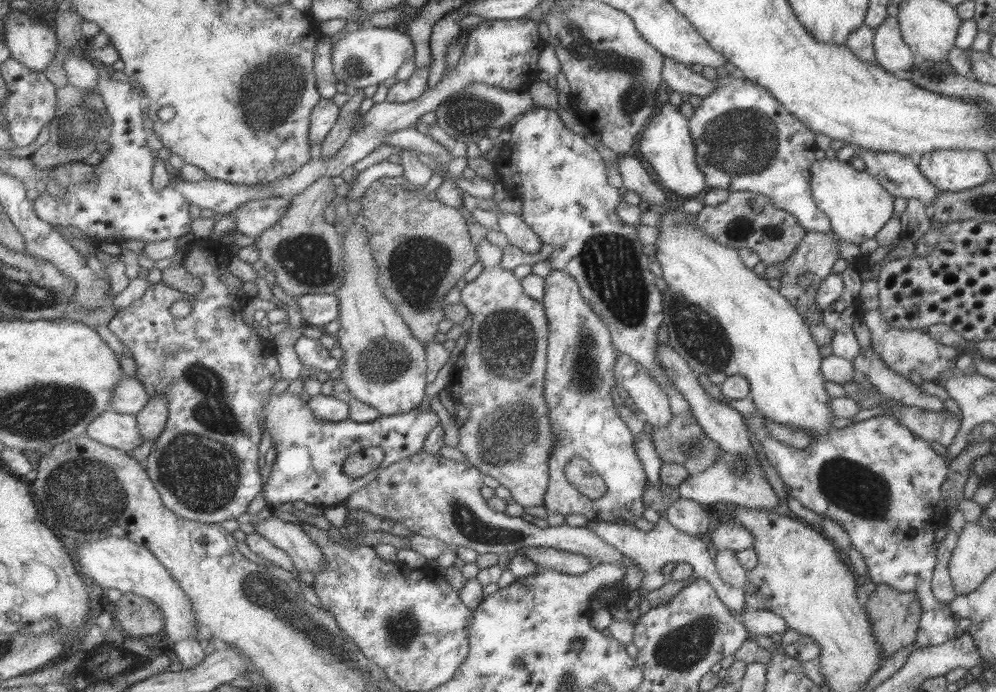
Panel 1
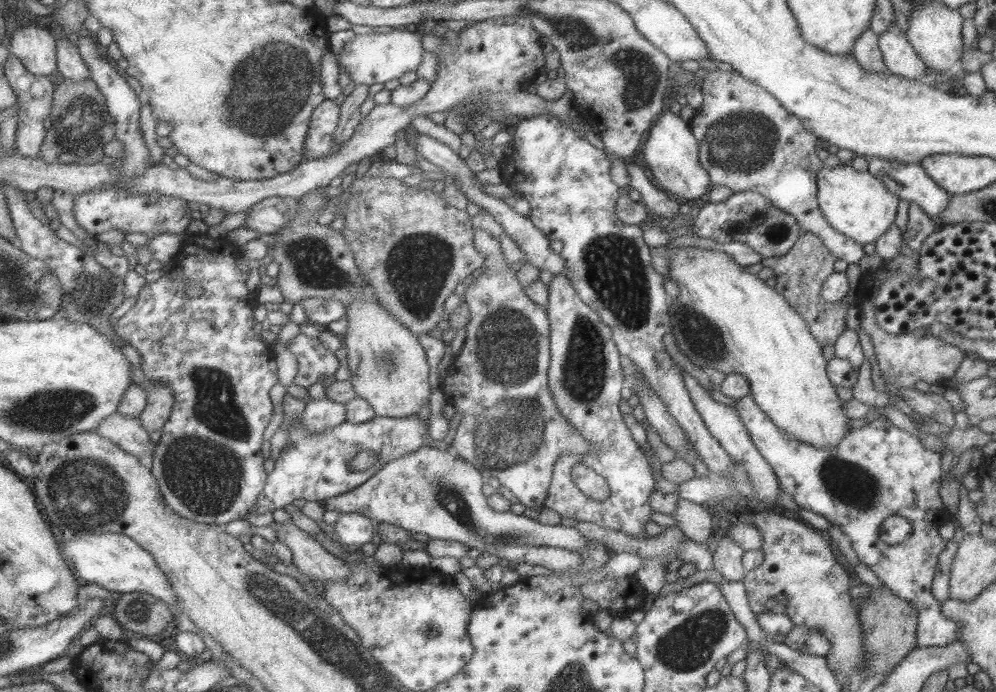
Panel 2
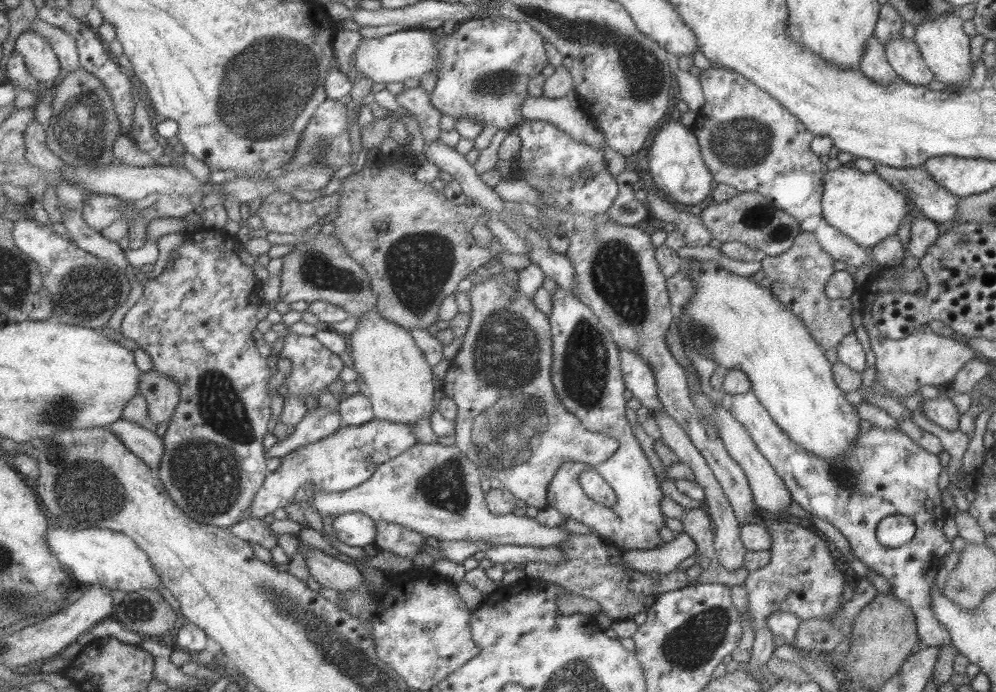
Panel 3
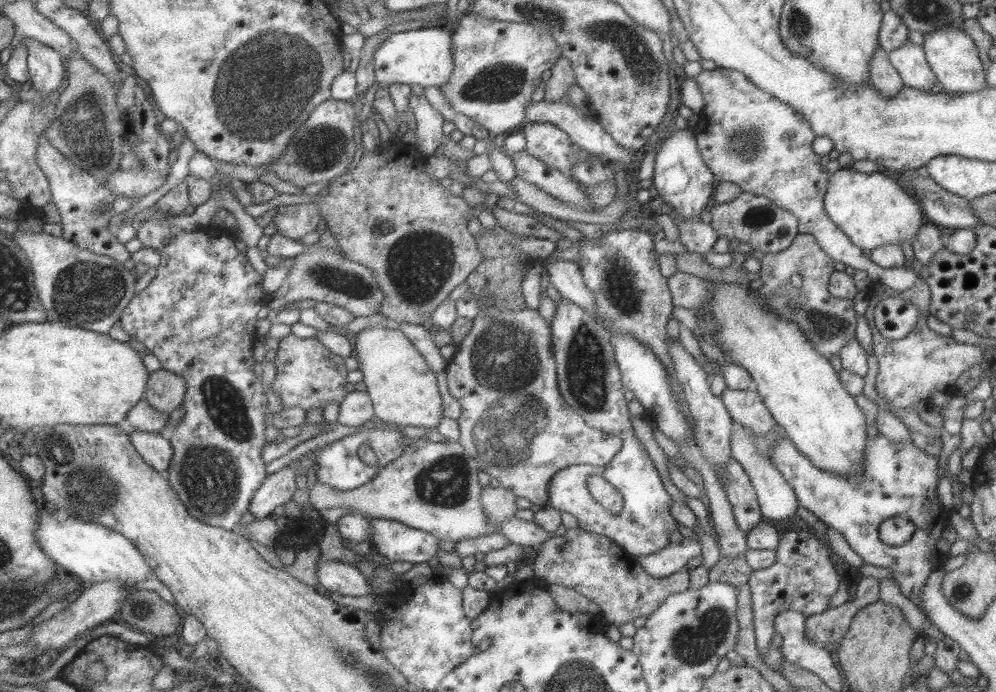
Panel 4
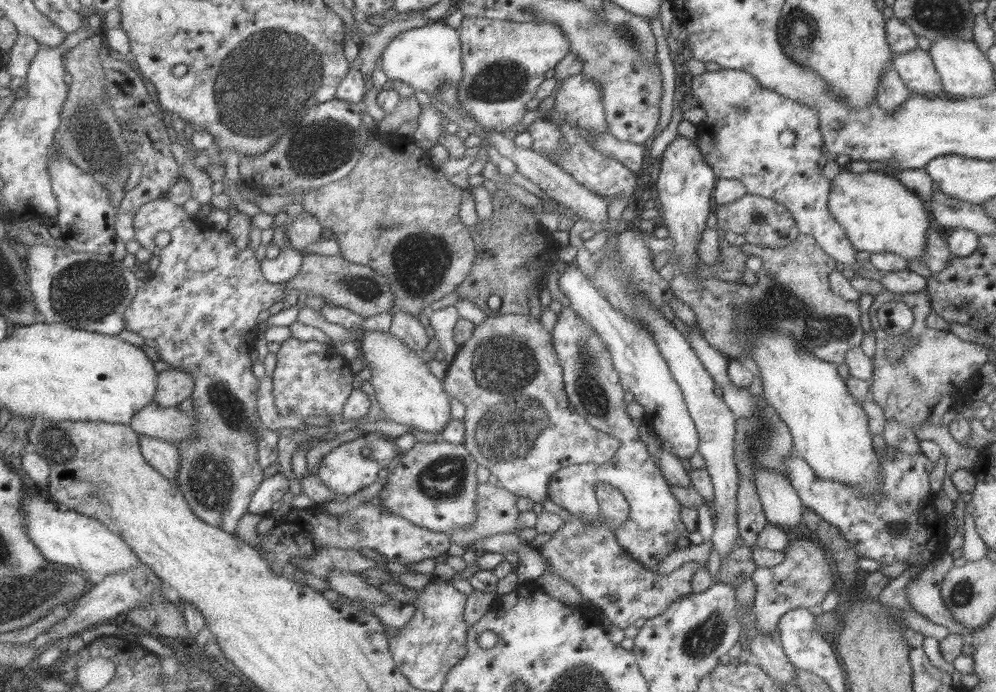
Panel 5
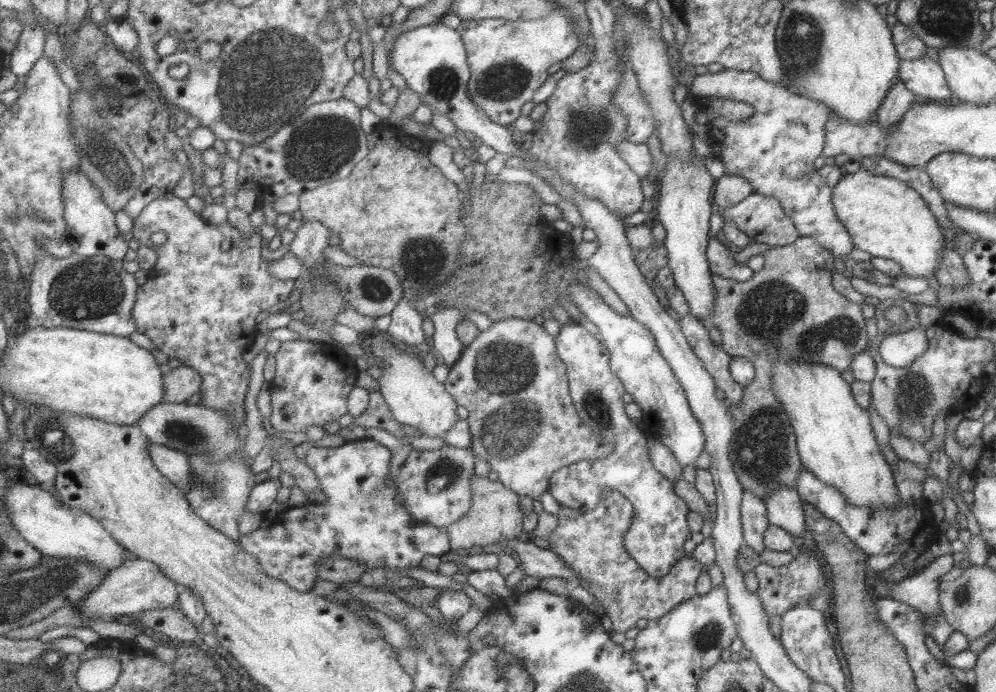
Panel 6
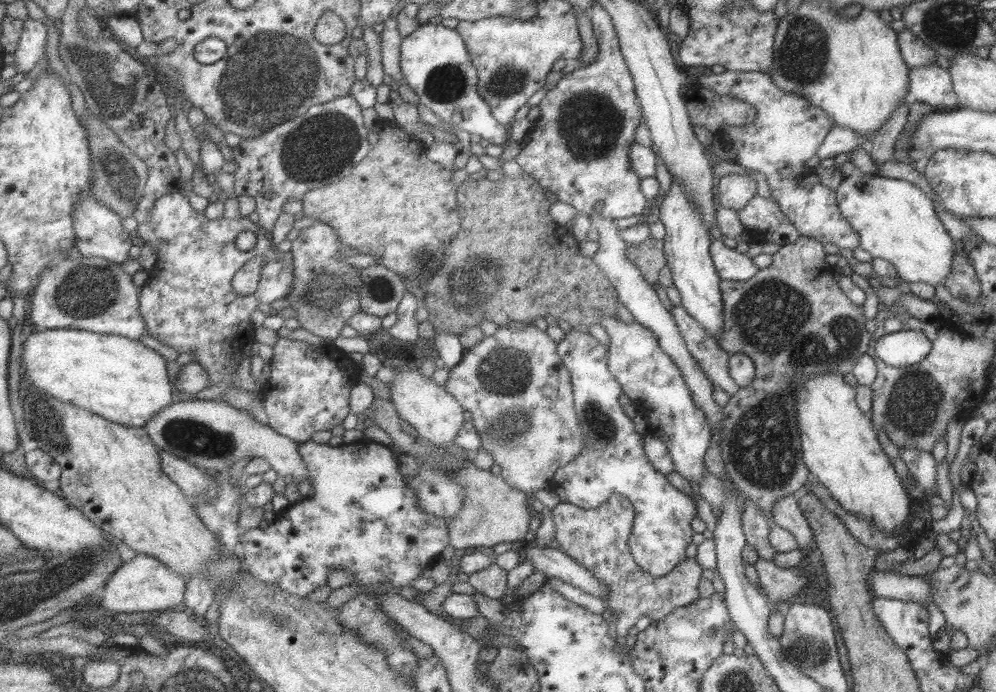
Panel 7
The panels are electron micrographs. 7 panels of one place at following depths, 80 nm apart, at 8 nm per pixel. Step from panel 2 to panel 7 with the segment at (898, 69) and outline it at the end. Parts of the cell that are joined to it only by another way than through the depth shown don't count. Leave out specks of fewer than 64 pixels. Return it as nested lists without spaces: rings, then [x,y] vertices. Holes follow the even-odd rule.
[[[936,63],[909,67],[907,90],[912,100],[925,102],[933,109],[957,109],[960,102],[951,88],[949,71]]]

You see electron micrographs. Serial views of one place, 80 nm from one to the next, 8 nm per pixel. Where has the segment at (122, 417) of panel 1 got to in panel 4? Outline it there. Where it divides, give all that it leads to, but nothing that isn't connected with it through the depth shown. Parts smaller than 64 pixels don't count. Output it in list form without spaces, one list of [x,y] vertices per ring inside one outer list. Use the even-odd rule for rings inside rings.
[[[129,428],[139,454],[161,474],[167,474],[174,453],[169,435]]]

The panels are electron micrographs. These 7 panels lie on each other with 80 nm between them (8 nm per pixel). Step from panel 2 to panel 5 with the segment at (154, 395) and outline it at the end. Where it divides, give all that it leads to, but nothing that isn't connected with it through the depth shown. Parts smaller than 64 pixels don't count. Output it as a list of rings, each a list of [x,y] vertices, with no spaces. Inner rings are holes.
[[[171,368],[157,372],[157,390],[154,401],[165,407],[177,406],[195,390],[193,376],[183,369]]]

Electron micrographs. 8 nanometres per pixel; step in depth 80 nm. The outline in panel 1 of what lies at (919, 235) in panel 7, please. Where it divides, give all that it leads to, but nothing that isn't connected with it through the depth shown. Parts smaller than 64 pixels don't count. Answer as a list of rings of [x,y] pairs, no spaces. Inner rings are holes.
[[[825,157],[814,160],[807,170],[813,203],[823,212],[831,231],[843,243],[858,245],[875,237],[879,228],[883,228],[893,216],[894,198],[868,172],[857,171],[850,163],[837,158],[828,160]]]

